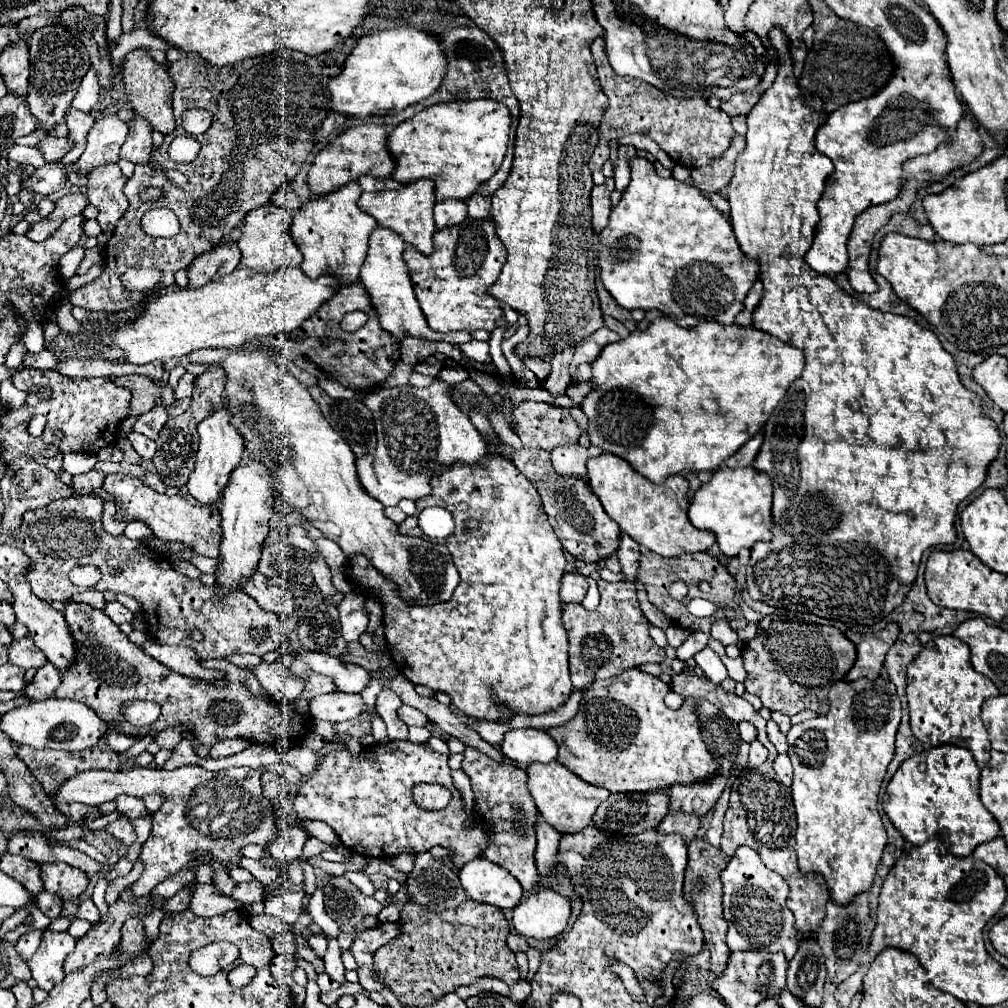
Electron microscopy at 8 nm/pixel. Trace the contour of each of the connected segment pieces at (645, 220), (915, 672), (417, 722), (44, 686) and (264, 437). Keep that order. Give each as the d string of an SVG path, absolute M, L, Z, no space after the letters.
M631 158L629 168L631 182L625 188L619 204L613 206L609 224L599 232L597 260L605 290L621 308L639 308L645 312L657 308L683 328L693 328L701 322L733 324L735 314L743 310L743 300L753 286L753 280L759 278L759 264L743 256L739 250L729 218L717 212L709 198L691 184L679 182L673 176L657 176L653 164L649 164L645 158Z
M937 636L907 666L907 700L913 736L931 748L941 744L967 748L979 766L987 764L991 752L987 730L979 718L981 704L991 696L999 696L997 686L973 670L967 644L955 636Z
M401 706L399 708L399 718L407 724L407 726L427 726L427 716L423 716L423 712L411 708L411 706Z
M45 664L43 668L37 670L35 680L25 688L25 696L37 702L51 698L59 684L61 684L61 672L53 664Z
M235 350L223 362L219 362L219 366L225 370L227 376L225 390L231 424L243 436L249 458L263 462L263 466L267 466L271 472L275 510L279 514L299 512L317 530L321 530L325 538L337 542L347 560L357 554L369 558L369 564L379 574L383 574L383 578L391 580L397 586L399 596L407 604L429 606L437 602L447 602L459 584L459 574L449 550L443 544L435 544L425 538L399 534L397 524L385 516L383 504L363 492L363 486L357 482L359 478L355 468L355 456L349 444L327 424L323 416L319 416L315 406L311 408L315 400L311 398L307 386L297 382L297 378L287 368L277 364L275 358L271 358L263 350Z

